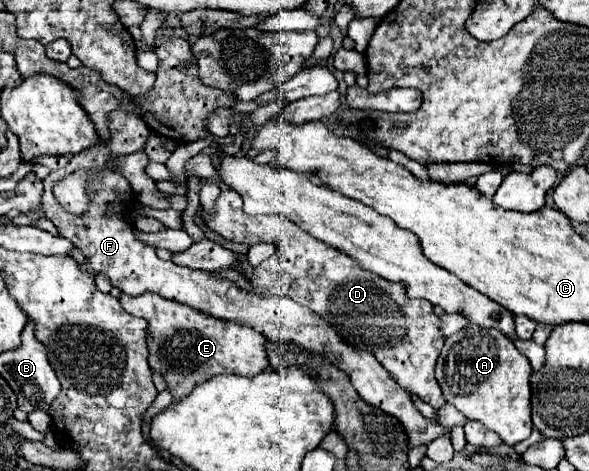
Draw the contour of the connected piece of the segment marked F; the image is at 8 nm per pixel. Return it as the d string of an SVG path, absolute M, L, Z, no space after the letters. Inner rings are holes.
M121 106L117 112L109 114L109 130L111 130L111 140L107 144L99 142L97 146L75 154L71 158L69 166L65 166L57 172L51 172L43 180L45 182L43 212L57 226L59 234L63 238L67 238L69 242L73 242L75 248L79 248L83 252L83 256L85 256L85 262L81 264L83 272L89 272L89 276L93 276L93 278L99 274L107 276L111 286L119 288L123 294L129 294L129 296L141 296L145 292L155 292L163 298L177 300L181 304L189 304L195 310L217 316L221 320L231 320L237 324L251 326L253 330L269 336L271 342L275 342L275 344L291 340L291 342L299 344L301 348L325 352L329 362L333 362L337 368L341 368L343 372L347 372L351 376L357 394L367 404L371 404L371 406L383 410L385 414L393 416L395 420L399 420L399 424L403 426L403 432L407 436L409 448L427 446L439 436L451 438L451 432L447 428L443 428L439 422L433 422L433 420L427 420L421 416L421 412L411 402L411 396L385 372L385 368L375 360L375 356L371 352L359 352L359 350L351 348L349 344L345 344L341 340L341 336L337 336L337 332L333 328L329 328L309 308L305 308L289 298L261 296L255 292L241 290L233 282L219 278L213 272L195 270L195 268L181 268L181 266L173 264L171 260L165 262L165 260L157 258L155 248L141 244L135 238L133 224L115 216L117 212L123 212L129 206L133 206L135 198L131 194L129 182L117 172L107 172L105 162L107 162L107 156L113 156L113 154L131 154L131 152L143 150L151 130L147 128L147 124L141 120L139 114L127 114L125 106ZM77 170L95 170L97 172L97 186L89 188L89 210L83 214L71 214L71 212L63 210L63 206L55 200L53 195L55 183Z

